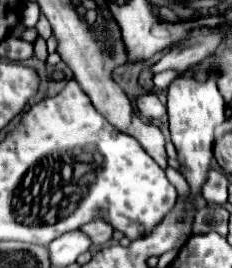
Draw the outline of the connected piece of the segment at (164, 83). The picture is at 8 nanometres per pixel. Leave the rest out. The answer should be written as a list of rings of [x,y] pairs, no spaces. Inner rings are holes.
[[[159,72],[153,76],[153,84],[157,90],[167,90],[171,86],[173,80],[177,80],[179,76],[183,76],[181,72]]]

